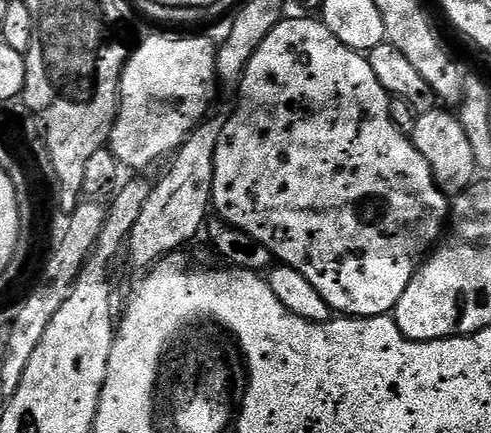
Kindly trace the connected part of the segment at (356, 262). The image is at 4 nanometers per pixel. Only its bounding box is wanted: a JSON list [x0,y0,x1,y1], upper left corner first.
[211,18,451,319]

